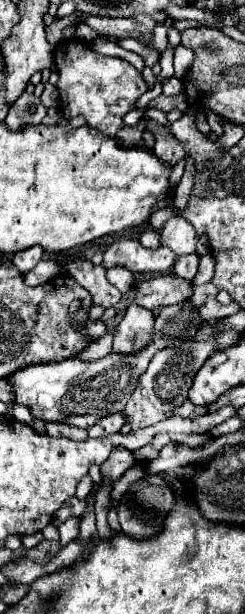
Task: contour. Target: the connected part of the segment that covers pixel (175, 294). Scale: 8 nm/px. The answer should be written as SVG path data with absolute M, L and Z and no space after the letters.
M165 273L139 283L135 303L153 311L159 305L183 303L191 299L191 295L193 295L191 281L185 281L183 277L177 277L175 273Z

